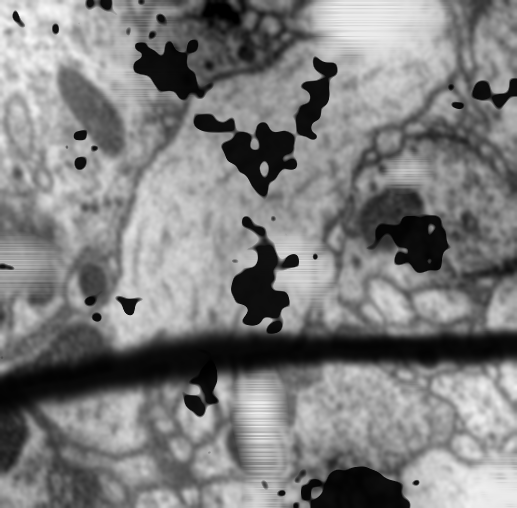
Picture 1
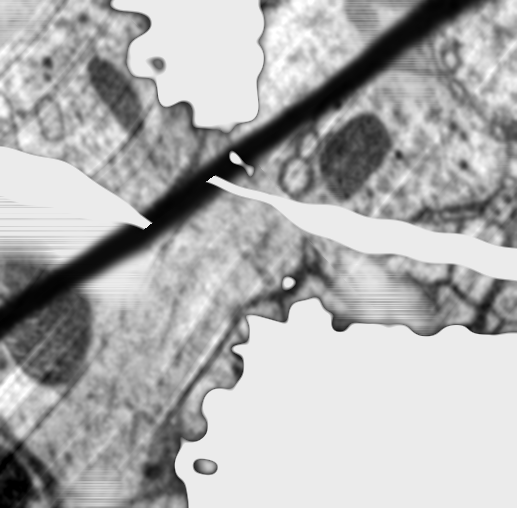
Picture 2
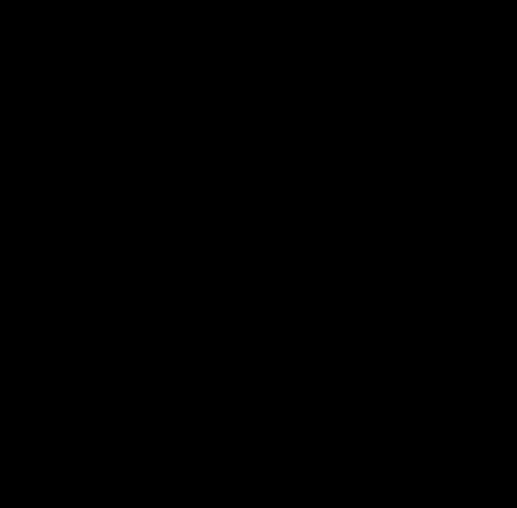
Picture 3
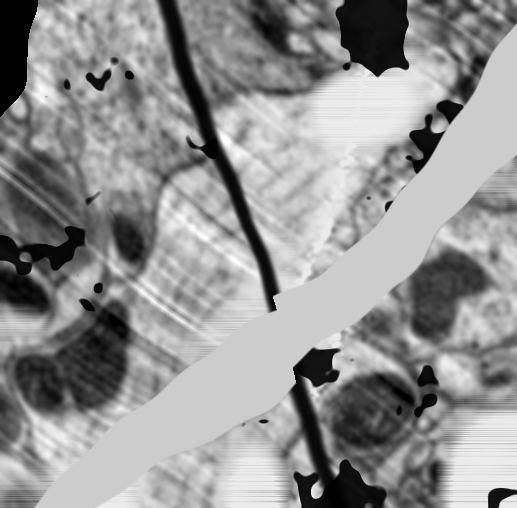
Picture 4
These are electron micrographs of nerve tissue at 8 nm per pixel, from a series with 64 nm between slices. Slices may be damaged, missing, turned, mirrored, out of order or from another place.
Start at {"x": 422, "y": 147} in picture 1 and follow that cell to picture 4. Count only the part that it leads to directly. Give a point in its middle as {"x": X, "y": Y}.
{"x": 477, "y": 279}

